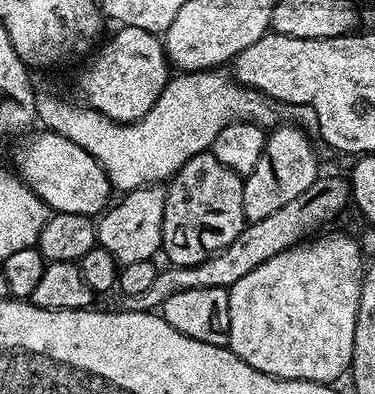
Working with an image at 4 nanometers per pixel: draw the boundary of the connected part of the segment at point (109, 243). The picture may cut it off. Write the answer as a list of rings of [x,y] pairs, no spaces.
[[[153,183],[123,192],[119,197],[122,198],[119,201],[117,198],[97,218],[97,244],[104,251],[108,251],[108,255],[112,255],[112,259],[116,259],[119,266],[157,258],[162,248],[162,228],[166,206],[165,188],[161,184]]]

